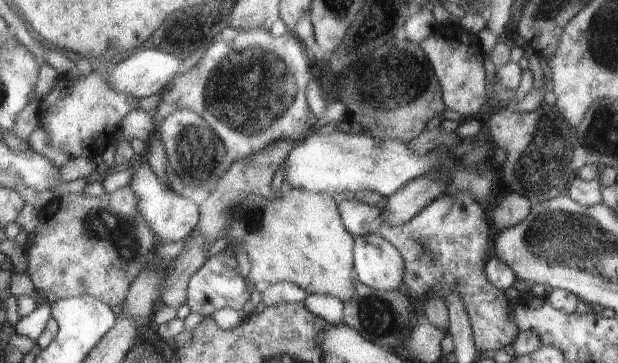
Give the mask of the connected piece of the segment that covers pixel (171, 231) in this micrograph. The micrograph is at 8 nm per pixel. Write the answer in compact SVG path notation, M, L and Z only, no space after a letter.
M130 161L128 165L132 169L132 180L130 180L128 188L131 188L132 192L136 194L140 216L144 218L144 224L148 224L148 228L167 245L188 235L193 230L196 218L198 218L198 204L194 204L192 199L188 200L188 198L174 194L170 187L166 188L166 184L160 182L159 176L152 172L148 163Z

